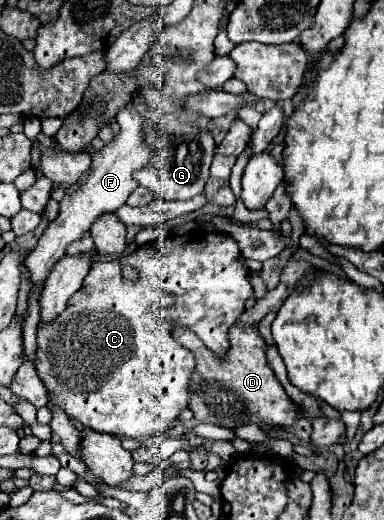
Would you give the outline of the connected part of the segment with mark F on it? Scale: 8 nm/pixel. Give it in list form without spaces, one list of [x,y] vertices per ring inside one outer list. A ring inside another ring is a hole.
[[[127,105],[125,109],[121,109],[117,113],[117,123],[121,127],[119,135],[109,145],[105,145],[101,151],[93,153],[91,169],[85,175],[81,175],[81,179],[77,183],[73,183],[71,187],[65,189],[65,195],[59,201],[59,217],[53,223],[49,223],[49,227],[41,235],[37,247],[27,257],[27,267],[31,271],[33,285],[45,283],[49,269],[53,269],[53,265],[65,255],[65,247],[69,243],[81,239],[83,233],[89,231],[89,225],[99,215],[109,213],[109,211],[113,213],[121,205],[125,205],[127,197],[137,187],[137,181],[133,181],[133,171],[141,169],[141,165],[145,165],[145,163],[149,163],[149,155],[153,155],[153,151],[143,143],[141,117],[137,117],[137,113],[133,113],[129,107],[131,105]]]

